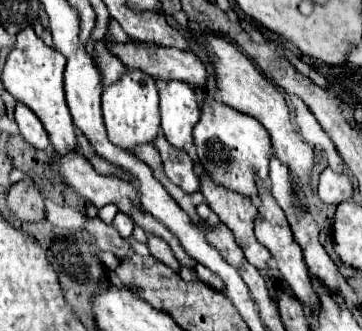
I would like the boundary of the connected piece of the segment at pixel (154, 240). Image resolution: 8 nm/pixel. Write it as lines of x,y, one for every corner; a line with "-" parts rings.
147,233
147,247
149,247
149,251
151,251
153,257
157,257
159,261
163,261
163,263
169,265
171,269
179,271
179,261
175,259
173,251
169,249
169,245
167,245
165,241
161,241
161,239
159,239
157,235
153,235
153,233

